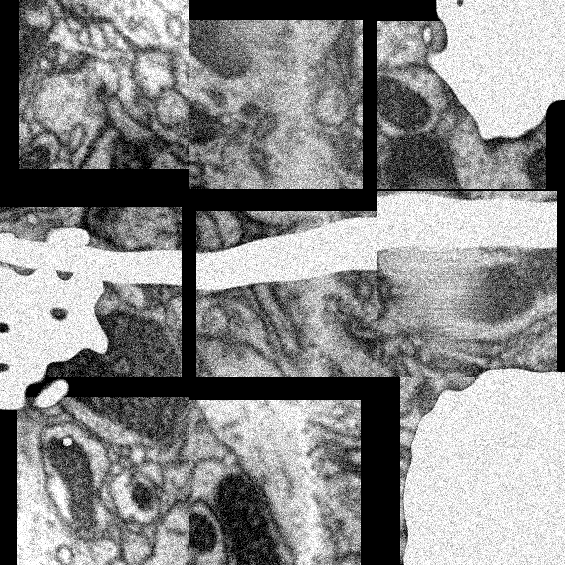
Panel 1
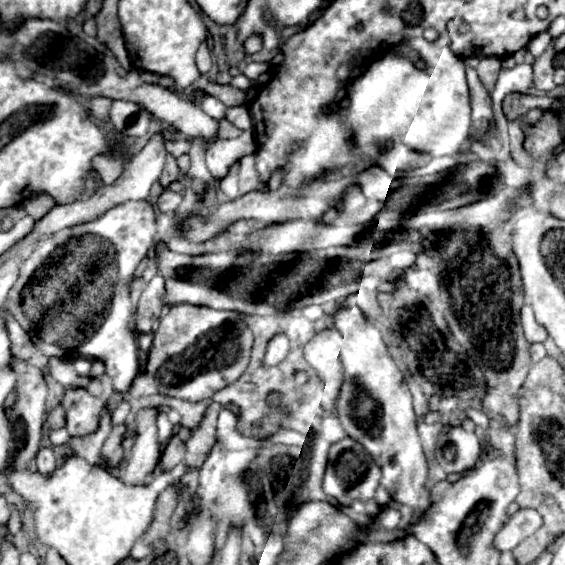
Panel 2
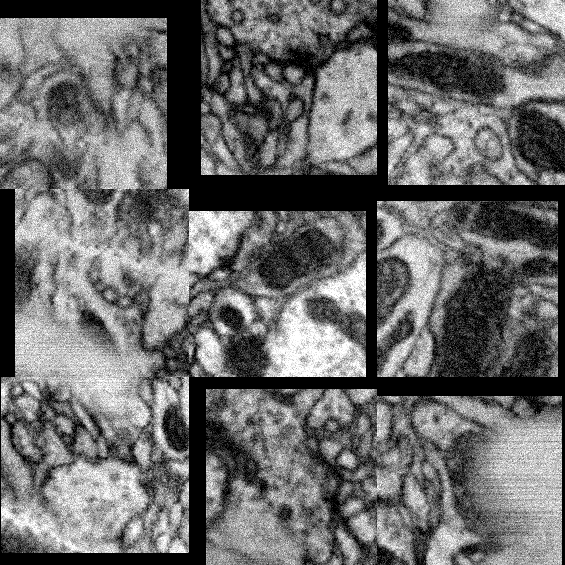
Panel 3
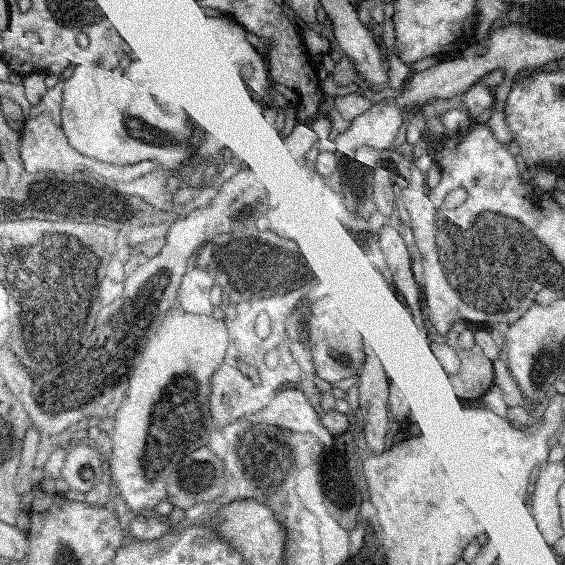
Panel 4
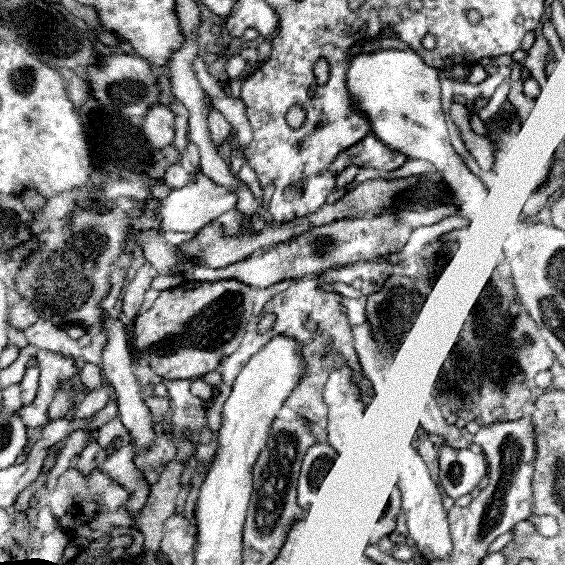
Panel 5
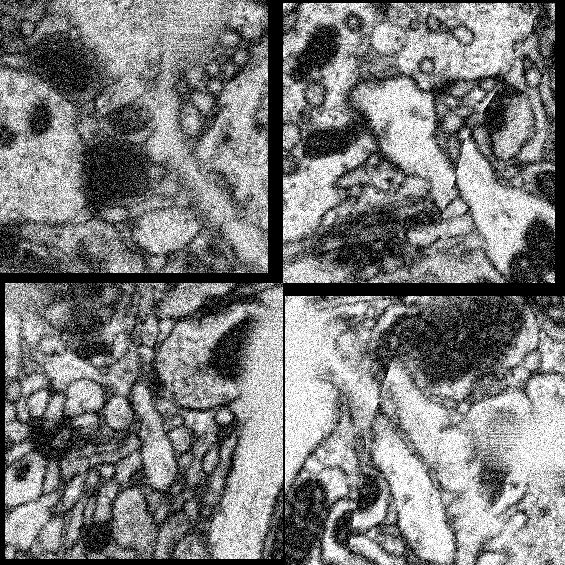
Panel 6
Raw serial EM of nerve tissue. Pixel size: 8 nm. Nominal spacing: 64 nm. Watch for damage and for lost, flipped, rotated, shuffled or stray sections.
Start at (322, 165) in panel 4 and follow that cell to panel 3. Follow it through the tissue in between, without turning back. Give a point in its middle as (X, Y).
(349, 549)

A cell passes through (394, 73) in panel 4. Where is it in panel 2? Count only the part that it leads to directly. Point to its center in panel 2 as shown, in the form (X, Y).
(204, 60)

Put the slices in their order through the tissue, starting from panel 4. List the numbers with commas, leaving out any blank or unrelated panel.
4, 2, 3, 5, 6, 1

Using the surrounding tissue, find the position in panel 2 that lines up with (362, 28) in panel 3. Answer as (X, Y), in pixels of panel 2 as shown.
(404, 55)

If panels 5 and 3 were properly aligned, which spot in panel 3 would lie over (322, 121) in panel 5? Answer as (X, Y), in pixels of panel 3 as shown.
(249, 522)

